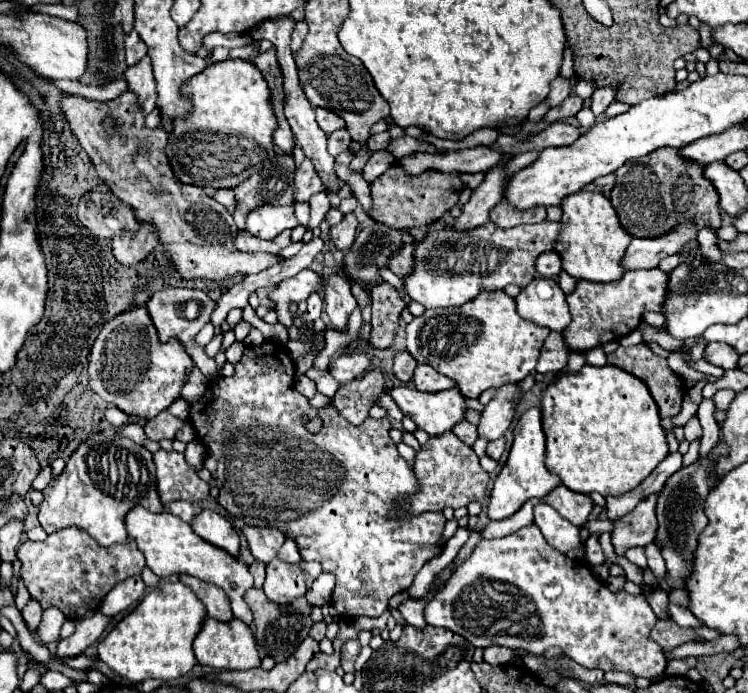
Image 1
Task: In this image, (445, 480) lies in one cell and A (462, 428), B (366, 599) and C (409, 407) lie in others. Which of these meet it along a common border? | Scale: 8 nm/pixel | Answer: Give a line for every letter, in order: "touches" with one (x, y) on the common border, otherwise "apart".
A: touches (461, 440)
B: touches (412, 516)
C: touches (441, 434)

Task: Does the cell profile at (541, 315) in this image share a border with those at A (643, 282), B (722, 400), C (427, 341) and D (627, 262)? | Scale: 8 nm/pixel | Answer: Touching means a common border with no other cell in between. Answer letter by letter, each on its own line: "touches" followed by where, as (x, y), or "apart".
A: touches (569, 314)
B: apart
C: touches (527, 318)
D: apart

